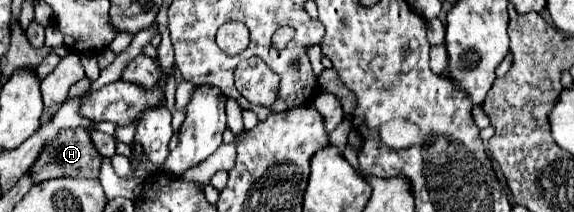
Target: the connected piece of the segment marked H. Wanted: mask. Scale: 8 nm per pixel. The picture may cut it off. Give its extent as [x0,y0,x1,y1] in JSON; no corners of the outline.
[29,127,101,183]

